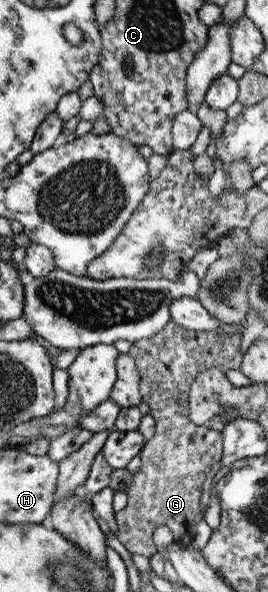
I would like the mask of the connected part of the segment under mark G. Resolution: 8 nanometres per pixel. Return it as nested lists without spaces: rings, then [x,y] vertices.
[[[170,322],[150,336],[150,338],[133,342],[129,355],[134,358],[141,376],[140,394],[142,401],[150,407],[149,414],[156,421],[154,436],[143,446],[139,454],[142,465],[140,470],[133,473],[133,484],[127,490],[128,505],[124,510],[115,513],[118,525],[118,540],[130,551],[132,556],[142,555],[152,558],[157,554],[157,547],[153,542],[153,533],[157,526],[168,526],[174,535],[174,543],[178,545],[191,545],[195,538],[195,528],[200,521],[204,520],[201,499],[206,476],[212,470],[214,464],[218,464],[223,456],[223,438],[218,430],[207,425],[197,425],[189,417],[189,392],[191,384],[198,374],[210,369],[217,368],[222,373],[232,368],[239,369],[242,362],[241,352],[242,334],[220,334],[216,331],[193,331],[179,327]]]

